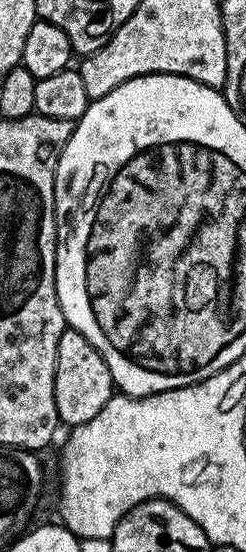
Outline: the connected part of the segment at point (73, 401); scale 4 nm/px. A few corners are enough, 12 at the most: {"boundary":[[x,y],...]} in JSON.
{"boundary":[[82,332],[58,340],[54,396],[68,428],[114,396],[110,368]]}

